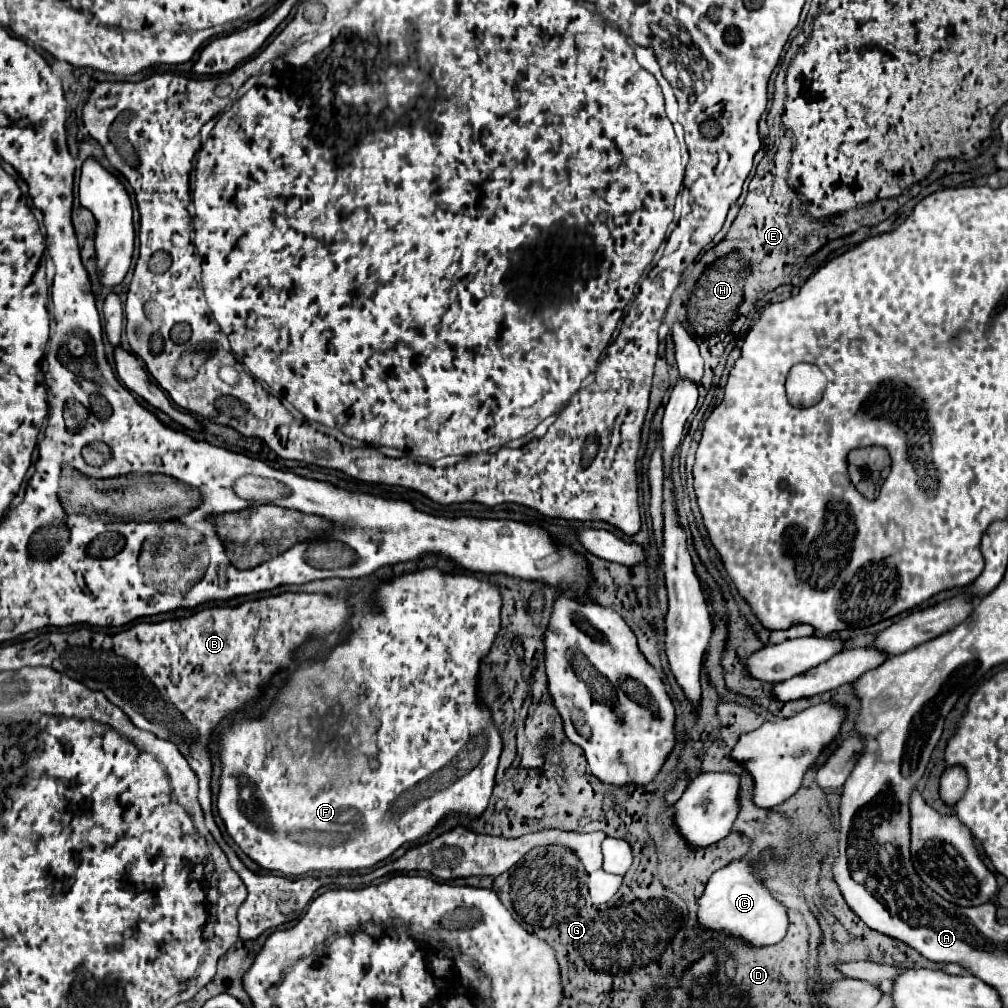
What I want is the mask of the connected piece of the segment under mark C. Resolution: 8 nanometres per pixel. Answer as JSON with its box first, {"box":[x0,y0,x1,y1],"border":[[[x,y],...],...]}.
{"box":[694,859,788,947],"border":[[[738,859],[738,861],[732,861],[730,865],[726,865],[724,869],[716,871],[716,873],[710,877],[710,881],[708,881],[708,885],[706,885],[706,889],[704,889],[704,893],[702,893],[702,897],[698,899],[698,931],[694,933],[696,937],[700,935],[702,929],[706,929],[706,931],[722,931],[726,937],[734,937],[736,941],[746,943],[746,945],[750,945],[750,947],[766,947],[766,945],[774,945],[774,943],[778,943],[778,941],[784,939],[786,929],[788,929],[786,909],[784,909],[784,905],[778,903],[778,901],[770,895],[770,891],[754,877],[754,871],[756,871],[756,869],[752,867],[752,863],[748,863],[746,859]]]}

